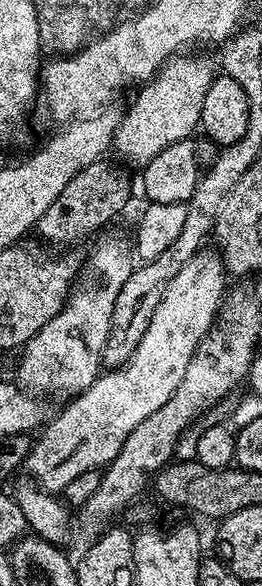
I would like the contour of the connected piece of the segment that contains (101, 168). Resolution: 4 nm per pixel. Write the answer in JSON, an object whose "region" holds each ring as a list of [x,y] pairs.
{"region":[[[100,161],[81,169],[81,173],[77,173],[77,177],[65,185],[61,197],[57,197],[57,201],[53,201],[53,205],[49,205],[49,209],[45,209],[39,218],[37,232],[40,240],[48,244],[56,243],[59,249],[67,249],[70,243],[79,243],[94,231],[102,232],[102,227],[110,219],[117,218],[126,209],[131,199],[131,179],[122,171],[122,166],[114,167],[107,162]]]}

